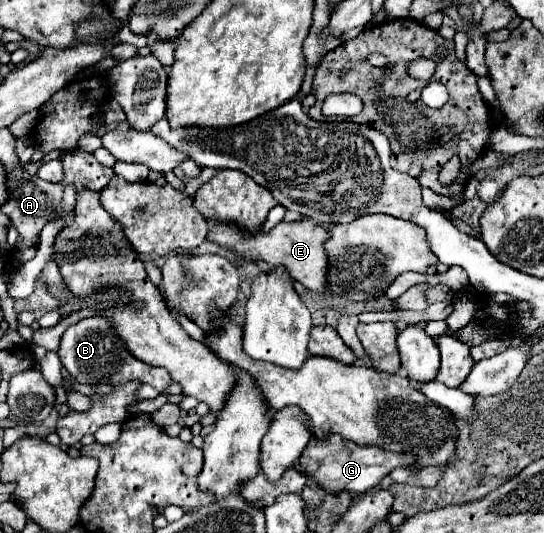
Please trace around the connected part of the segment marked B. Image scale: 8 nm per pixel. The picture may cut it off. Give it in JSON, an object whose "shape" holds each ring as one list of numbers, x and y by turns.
{"shape":[[105,317,81,319,79,323,67,327,63,337,61,337,61,345,59,345,57,353,59,353,59,359,61,359,63,367,79,383,87,383,87,385,107,383,107,381,109,383,127,383,131,379,139,379,139,381,149,383,151,387,155,387,159,393,163,393,173,383,169,371,165,371,161,367,147,365,147,363,135,359,125,349,121,339,117,339,117,335,113,335,113,331,111,331]]}

